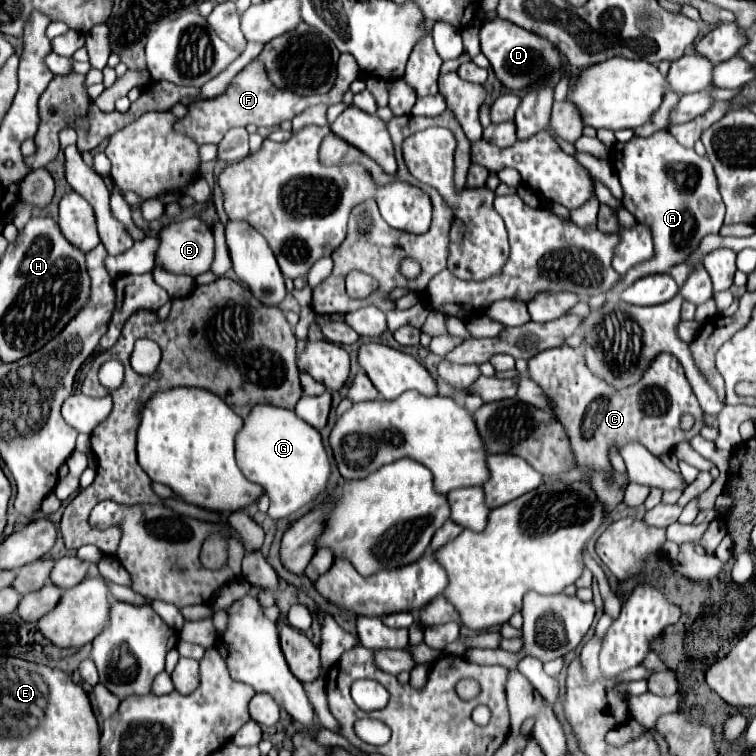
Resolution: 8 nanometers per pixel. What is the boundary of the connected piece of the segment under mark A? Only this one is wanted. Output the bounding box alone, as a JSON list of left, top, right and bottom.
[612,131,724,289]

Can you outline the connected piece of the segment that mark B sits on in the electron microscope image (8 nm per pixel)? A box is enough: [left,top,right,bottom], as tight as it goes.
[154,217,214,277]

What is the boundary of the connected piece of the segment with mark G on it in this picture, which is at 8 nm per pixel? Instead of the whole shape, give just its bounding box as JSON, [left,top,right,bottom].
[236,405,330,519]

